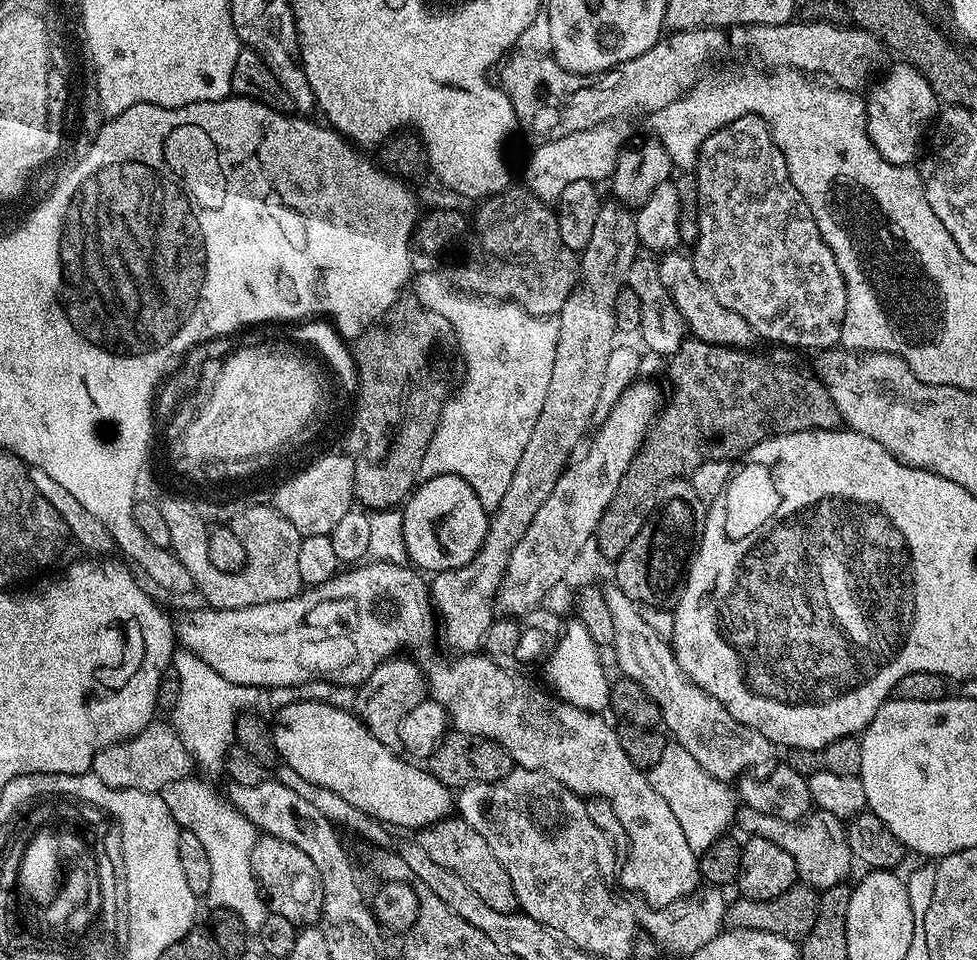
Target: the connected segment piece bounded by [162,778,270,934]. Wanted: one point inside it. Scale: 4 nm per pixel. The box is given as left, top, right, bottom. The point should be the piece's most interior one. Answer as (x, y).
(229, 838)

